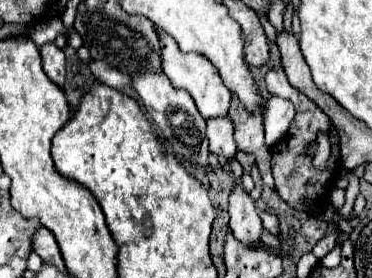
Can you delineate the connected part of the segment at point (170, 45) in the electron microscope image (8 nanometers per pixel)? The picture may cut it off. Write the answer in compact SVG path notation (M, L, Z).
M159 33L159 37L161 37L161 45L163 45L163 51L161 51L163 73L175 85L175 89L185 89L193 97L193 101L195 101L199 113L203 115L203 119L213 119L213 117L227 115L231 93L223 85L215 65L211 65L211 61L207 61L207 57L203 57L199 53L181 53L177 43L167 33Z

